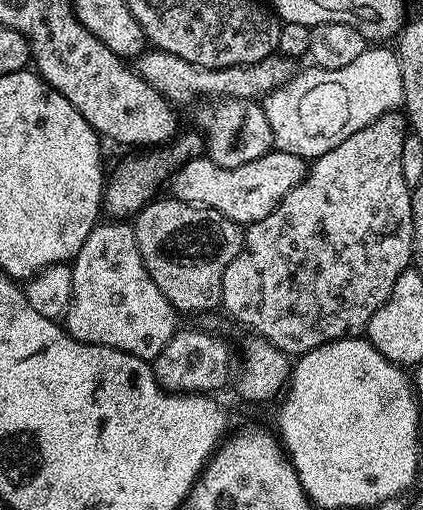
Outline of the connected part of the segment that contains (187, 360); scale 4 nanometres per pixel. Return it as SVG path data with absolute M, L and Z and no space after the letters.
M194 328L175 331L168 346L164 346L164 350L160 350L152 362L152 367L159 388L179 394L214 394L232 376L229 346L220 337L208 332L197 332Z

